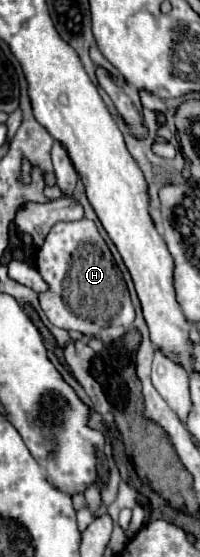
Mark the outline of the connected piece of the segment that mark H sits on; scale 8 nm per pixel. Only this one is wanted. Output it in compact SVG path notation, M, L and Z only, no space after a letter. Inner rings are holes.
M93 221L57 223L49 231L43 247L37 249L35 267L49 285L45 293L39 293L41 309L55 327L91 335L101 341L117 339L131 329L135 309L127 285Z

